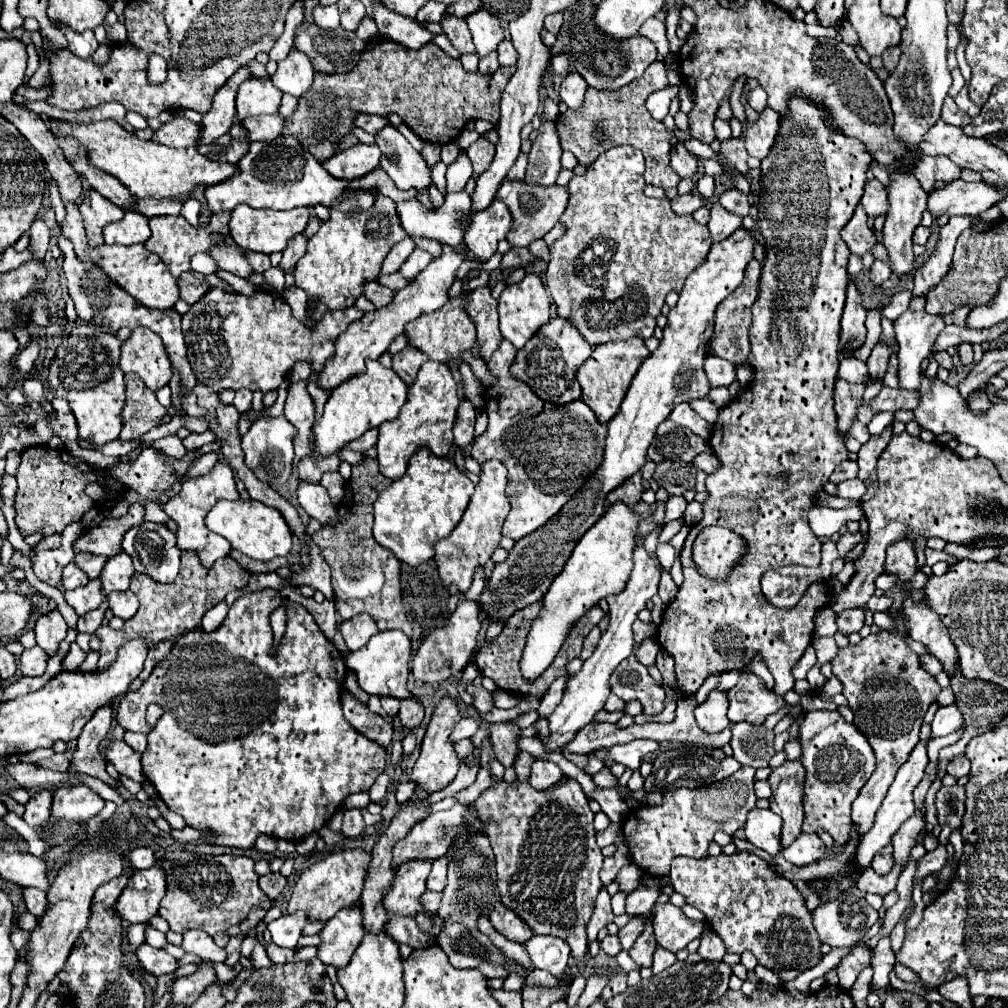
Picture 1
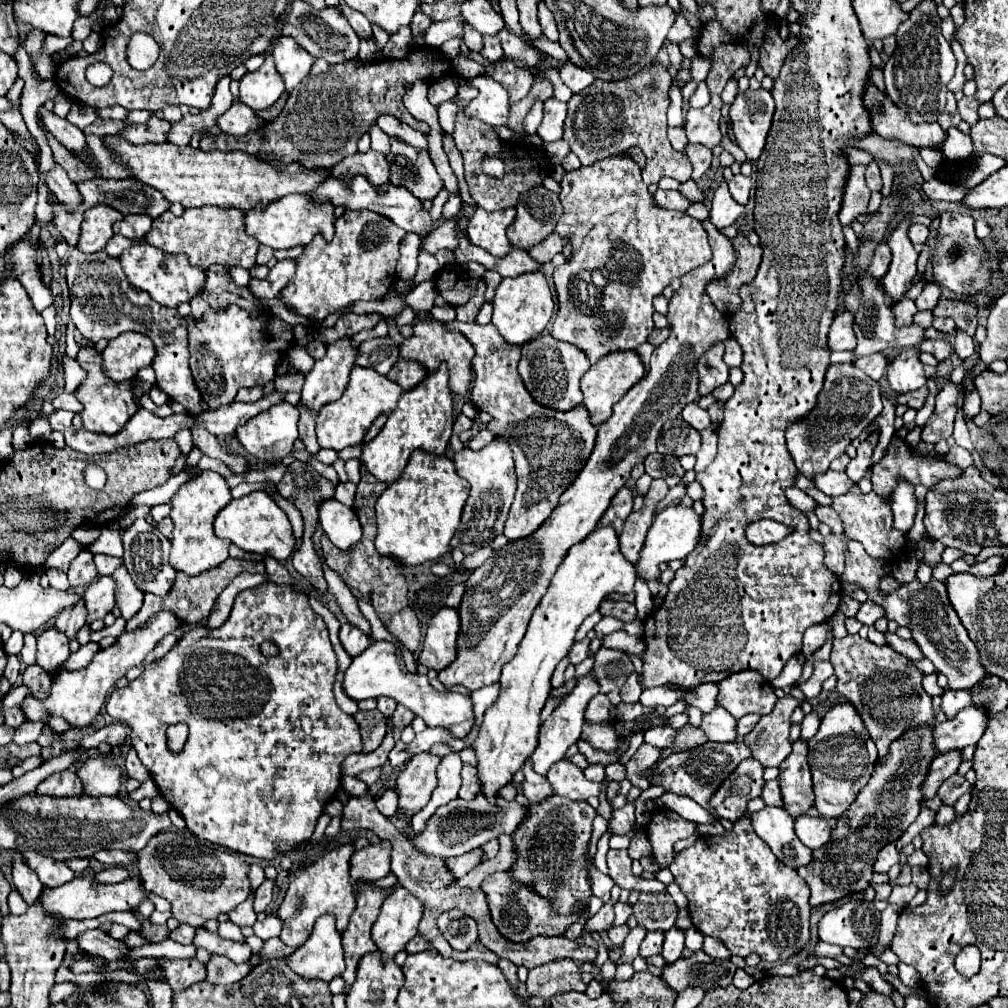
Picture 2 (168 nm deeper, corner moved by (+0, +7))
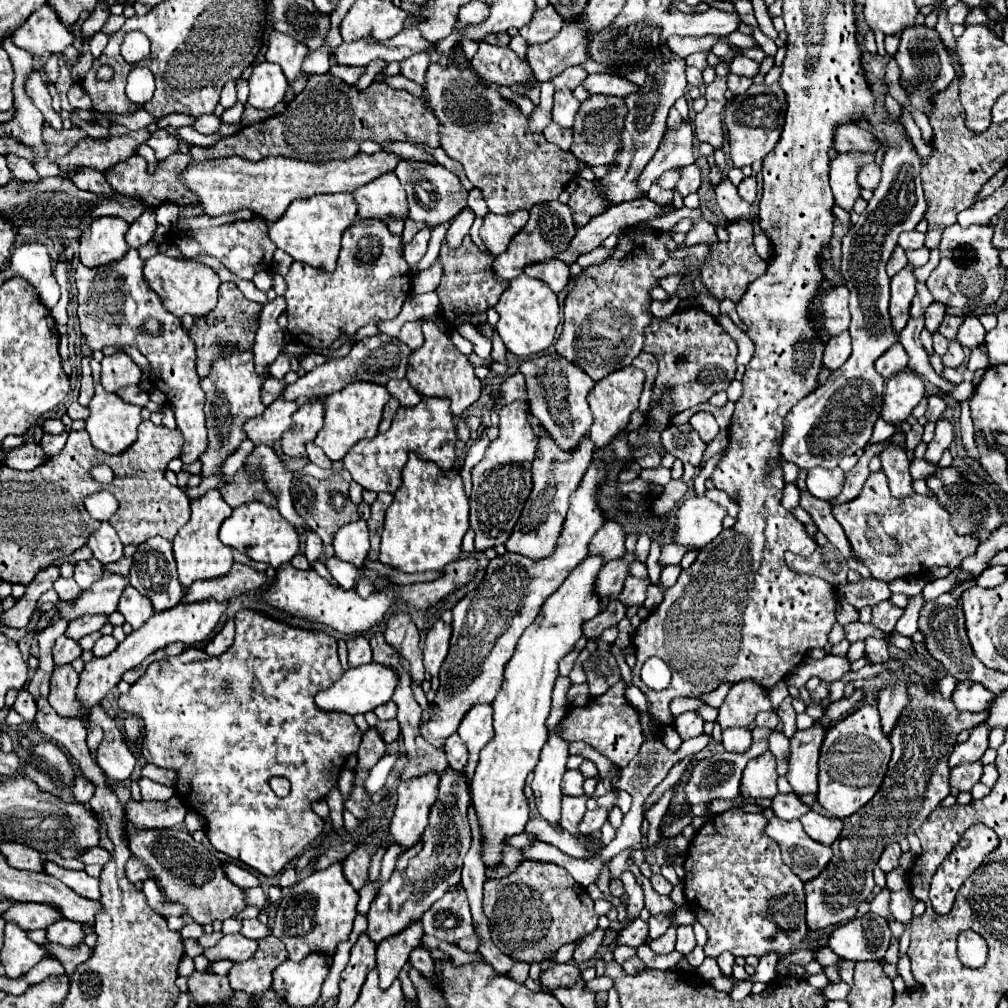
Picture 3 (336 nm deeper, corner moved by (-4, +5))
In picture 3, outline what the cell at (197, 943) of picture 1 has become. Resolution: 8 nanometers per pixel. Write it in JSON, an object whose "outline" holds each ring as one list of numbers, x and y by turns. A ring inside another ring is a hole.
{"outline":[[226,935,220,939,220,943,216,943,214,947,208,947,204,951,204,957,208,957,210,961,218,961,218,959,228,959,228,961,246,961,256,953,258,943,252,939,246,939,242,935]]}

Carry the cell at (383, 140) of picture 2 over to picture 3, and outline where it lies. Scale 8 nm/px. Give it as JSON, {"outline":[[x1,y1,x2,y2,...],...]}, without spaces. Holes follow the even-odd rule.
{"outline":[[384,143,382,145,384,151,388,153,394,153,394,155,400,155,402,159,424,159,424,161,434,161,428,153,424,153,422,149,410,145,410,143]]}

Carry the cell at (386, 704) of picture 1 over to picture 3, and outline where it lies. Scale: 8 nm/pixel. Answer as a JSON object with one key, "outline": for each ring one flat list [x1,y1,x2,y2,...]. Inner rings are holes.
{"outline":[[388,701,388,703,384,703,384,705,380,705,380,707,376,707,374,709,374,713,378,715,378,719,394,719,396,717,396,703,394,701]]}

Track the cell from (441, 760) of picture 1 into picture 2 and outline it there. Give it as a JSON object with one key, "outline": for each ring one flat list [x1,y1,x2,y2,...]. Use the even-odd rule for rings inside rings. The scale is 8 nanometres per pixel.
{"outline":[[424,751,414,755,406,763,404,771,398,775,396,779,398,809,402,809,404,815,412,817,430,801,430,795,436,789,438,763,440,763,440,757]]}

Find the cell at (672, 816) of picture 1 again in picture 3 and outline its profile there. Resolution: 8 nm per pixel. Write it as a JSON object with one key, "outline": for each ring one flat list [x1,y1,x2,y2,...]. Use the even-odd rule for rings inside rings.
{"outline":[[766,751,760,757,748,761,740,781,740,795,754,799,772,799,778,793,776,779,778,773,774,757,770,751]]}

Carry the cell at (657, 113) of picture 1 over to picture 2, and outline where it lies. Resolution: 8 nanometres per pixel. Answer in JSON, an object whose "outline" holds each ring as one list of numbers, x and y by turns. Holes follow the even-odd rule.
{"outline":[[700,54,696,55,692,59,692,65,690,68,692,80,696,83,704,81,711,68,712,60,710,58,705,58]]}

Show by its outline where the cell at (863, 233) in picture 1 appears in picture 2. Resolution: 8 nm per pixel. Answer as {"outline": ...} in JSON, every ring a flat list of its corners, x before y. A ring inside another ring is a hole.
{"outline":[[850,165,848,181,844,185,842,193,842,207,838,213,838,219,842,225,850,225,858,215,866,213,868,201,870,201,870,189,864,181,864,165]]}

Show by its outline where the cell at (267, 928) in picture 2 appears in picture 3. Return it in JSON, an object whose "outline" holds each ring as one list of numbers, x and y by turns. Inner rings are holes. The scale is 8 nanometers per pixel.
{"outline":[[246,919,246,921,242,921,240,933,248,939,264,939,270,935,270,929,268,929,268,925,260,923,258,919]]}

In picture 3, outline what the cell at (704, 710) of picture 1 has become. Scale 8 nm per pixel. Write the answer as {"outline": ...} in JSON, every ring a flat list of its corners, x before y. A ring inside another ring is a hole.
{"outline":[[730,727,730,729,722,729,722,747,726,751,732,753,744,753,748,751,752,743,752,735,750,729,740,729,740,727]]}

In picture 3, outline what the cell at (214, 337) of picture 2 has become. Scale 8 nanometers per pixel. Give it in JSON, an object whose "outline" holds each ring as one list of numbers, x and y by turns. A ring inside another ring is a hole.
{"outline":[[230,349,226,357,214,359,210,367,210,375,202,379,202,389,206,393,206,425,208,425,208,451,200,457,202,461,202,473,214,475,218,473,220,463,232,455,240,443,246,439,242,425,250,419,260,415,266,407,260,401,260,389,264,379,270,375,264,373,262,377,256,373,256,367,252,363,252,349,240,351,240,349]]}

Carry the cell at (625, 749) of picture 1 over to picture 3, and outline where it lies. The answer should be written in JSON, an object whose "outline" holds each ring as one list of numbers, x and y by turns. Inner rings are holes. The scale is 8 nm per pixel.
{"outline":[[686,711,686,713,676,717,674,729,682,741,698,737,700,733,704,733,704,719,700,715,696,715,694,711]]}

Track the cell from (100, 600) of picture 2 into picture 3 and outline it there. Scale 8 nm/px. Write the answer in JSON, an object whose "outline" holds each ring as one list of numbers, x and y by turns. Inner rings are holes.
{"outline":[[82,615,80,619,72,621,66,629,66,635,72,639,82,639,88,633,100,631,108,623,108,615]]}

